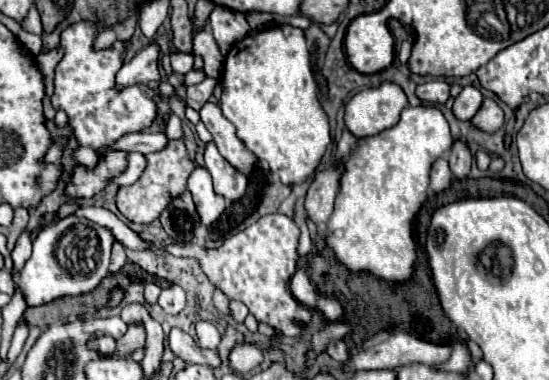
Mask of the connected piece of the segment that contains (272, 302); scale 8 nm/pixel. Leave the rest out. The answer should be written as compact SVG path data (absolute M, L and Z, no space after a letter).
M268 214L246 230L224 240L224 244L218 248L208 250L204 246L196 246L192 256L200 262L202 272L208 276L208 280L216 288L220 288L228 296L228 300L240 300L258 322L270 324L284 336L294 338L302 334L294 320L302 320L308 324L312 316L308 308L296 302L288 288L290 270L296 270L298 262L298 236L300 230L294 218L284 214Z

